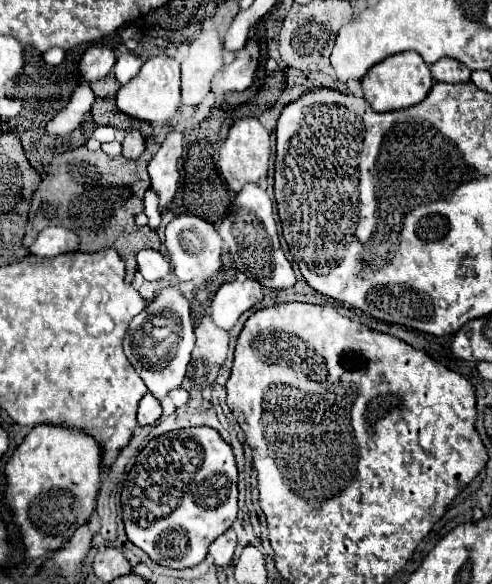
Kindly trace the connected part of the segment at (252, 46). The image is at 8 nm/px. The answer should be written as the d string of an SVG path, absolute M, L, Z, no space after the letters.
M251 38L249 44L237 54L237 58L231 64L223 66L219 74L213 78L211 92L215 96L225 96L227 92L233 90L247 90L253 84L257 62L259 62L259 48L257 40Z

